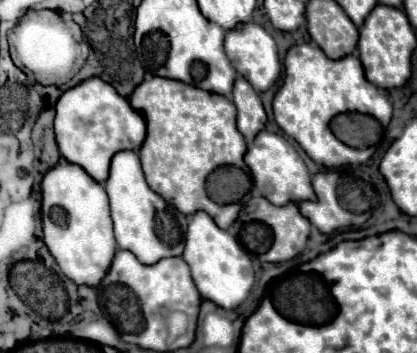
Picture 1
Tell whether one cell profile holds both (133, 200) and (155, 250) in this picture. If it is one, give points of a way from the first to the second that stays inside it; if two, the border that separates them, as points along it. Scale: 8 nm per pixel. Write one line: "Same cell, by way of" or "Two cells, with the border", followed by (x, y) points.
Same cell, by way of (144, 225)

